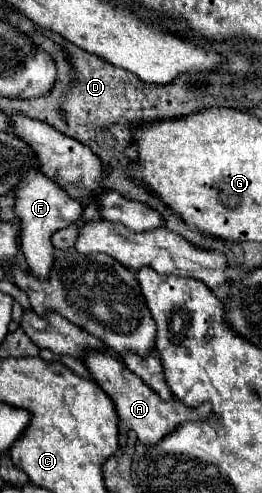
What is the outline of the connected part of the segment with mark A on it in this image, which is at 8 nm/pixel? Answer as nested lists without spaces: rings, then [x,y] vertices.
[[[89,351],[87,359],[85,359],[85,365],[91,371],[91,375],[95,377],[95,381],[99,383],[99,387],[113,399],[113,403],[117,407],[117,413],[119,413],[119,445],[121,445],[121,448],[125,448],[127,445],[129,430],[137,433],[141,443],[157,445],[167,435],[171,435],[175,429],[179,429],[181,423],[205,421],[209,413],[212,413],[210,403],[192,408],[185,403],[181,403],[179,399],[163,401],[155,391],[151,391],[151,387],[147,387],[147,383],[143,383],[143,379],[139,379],[135,373],[127,371],[123,367],[123,363],[119,359],[115,359],[115,355],[101,353],[101,351]]]

